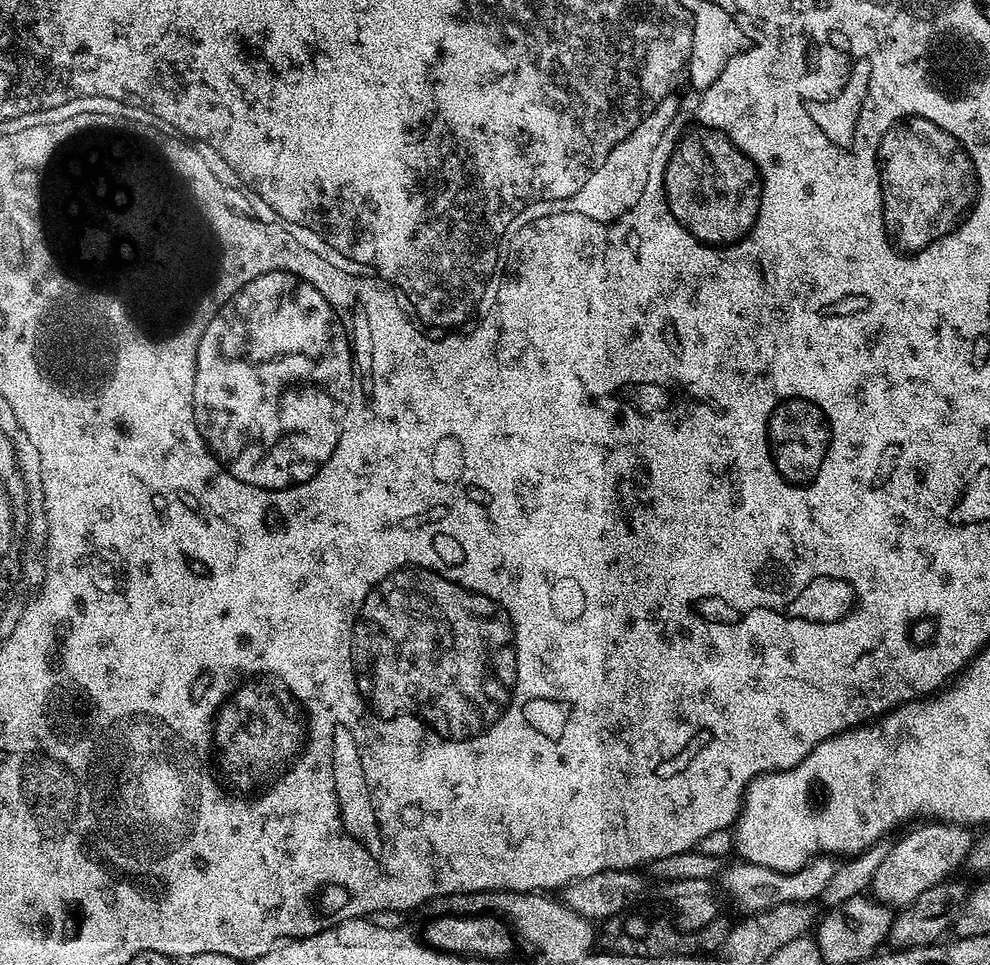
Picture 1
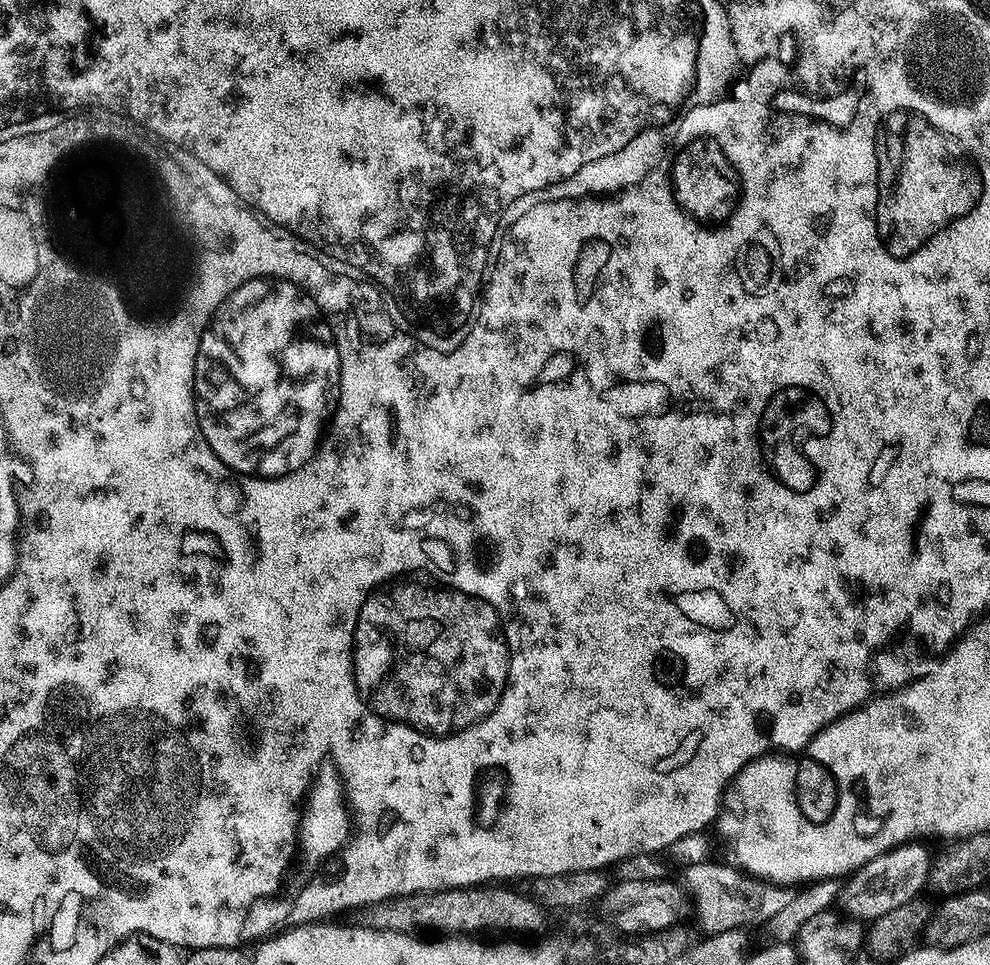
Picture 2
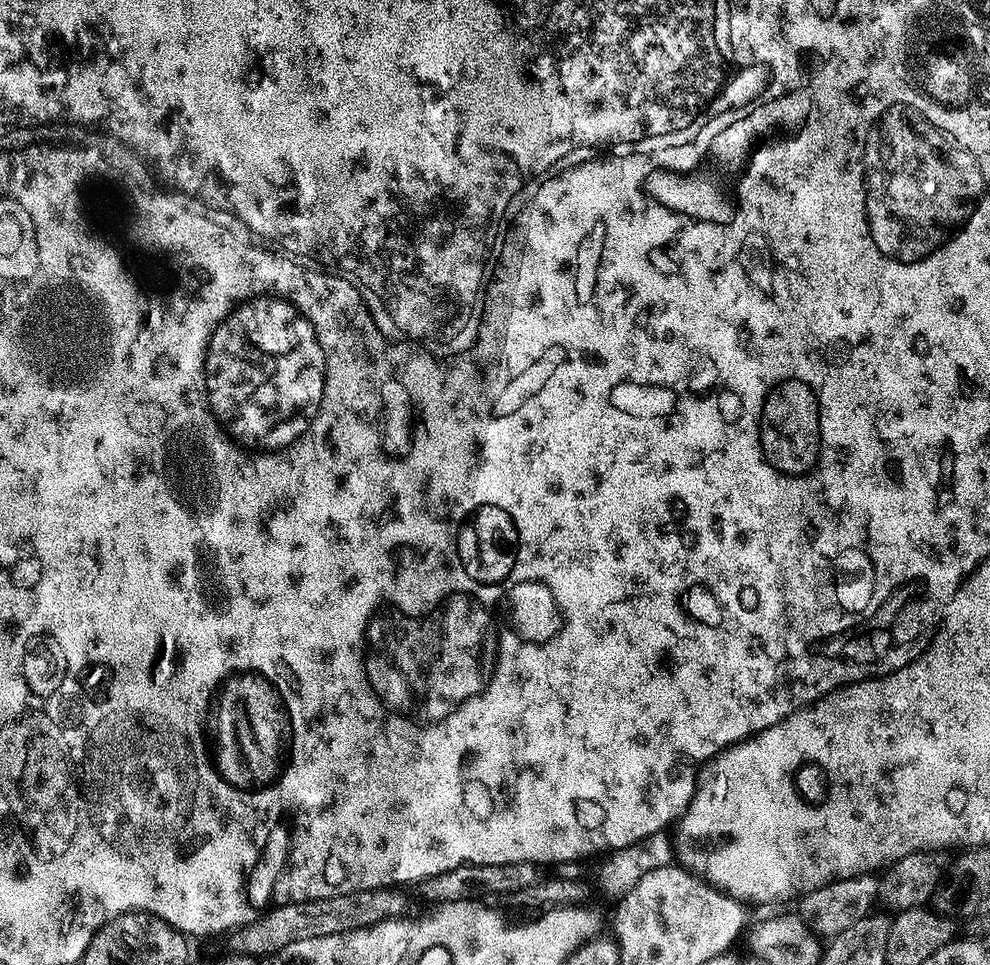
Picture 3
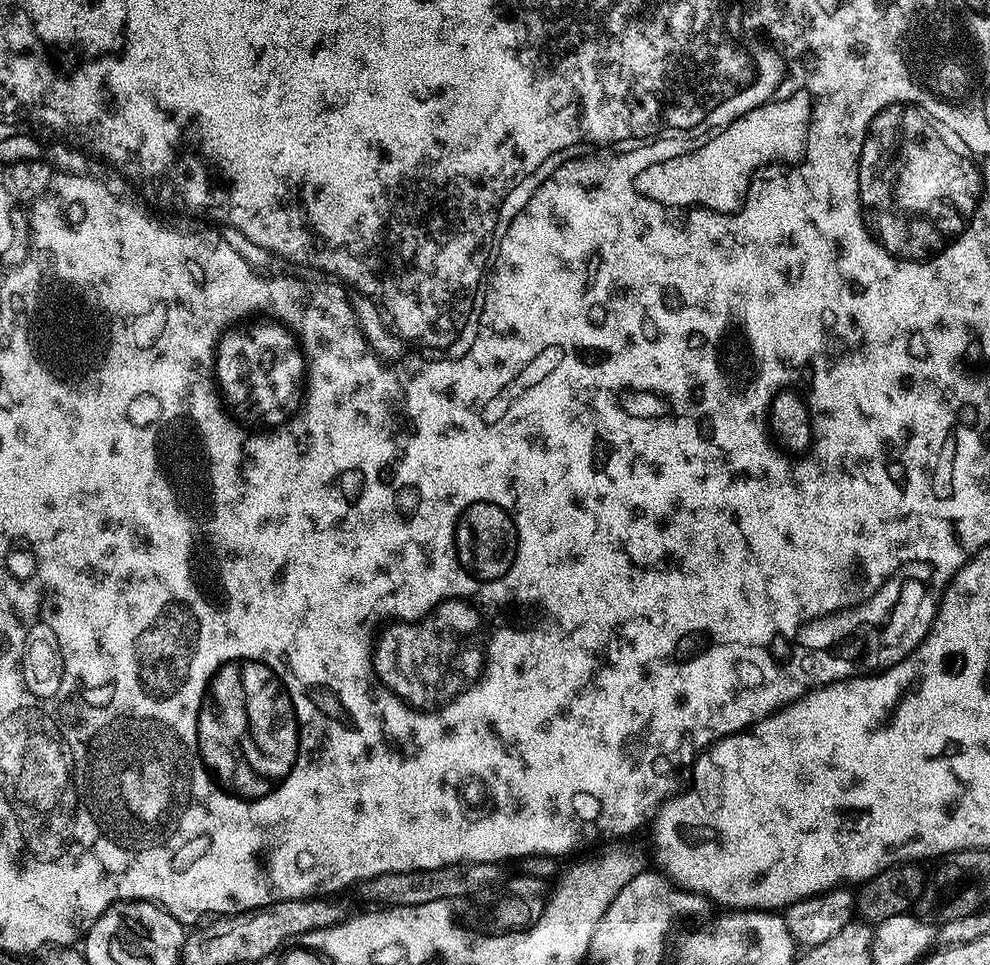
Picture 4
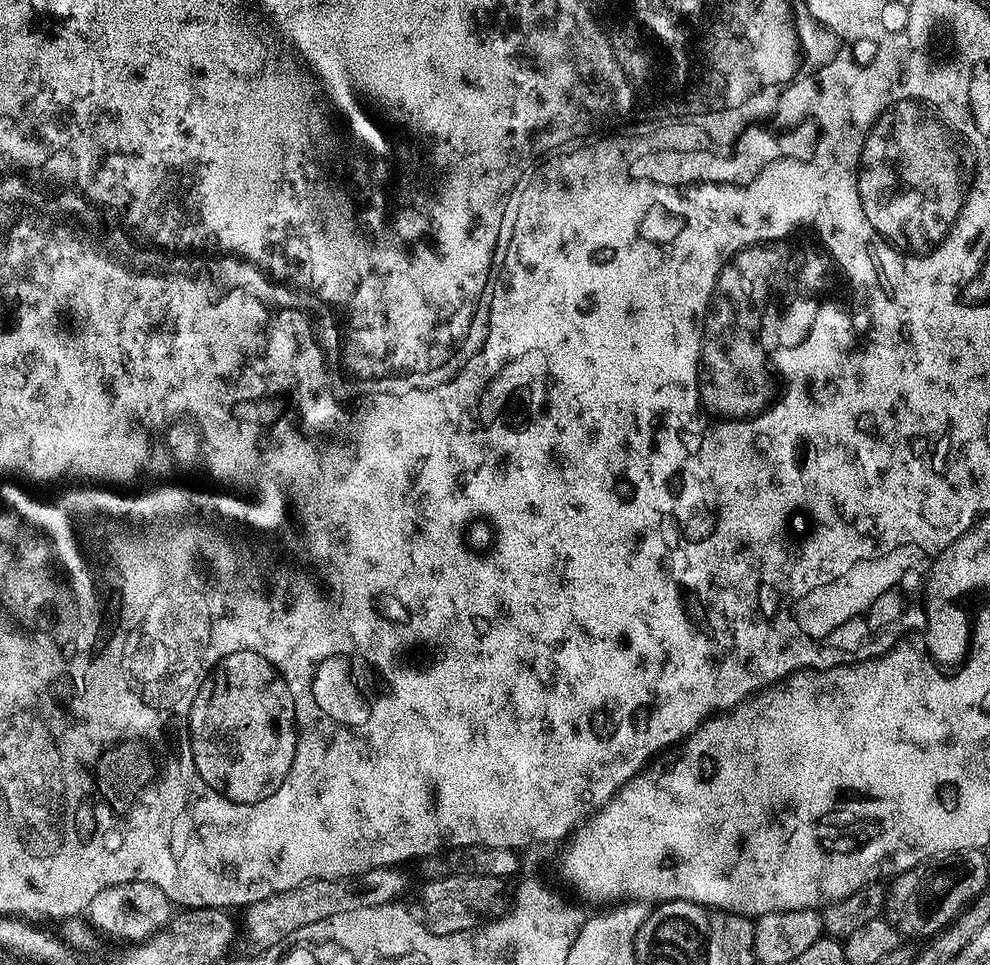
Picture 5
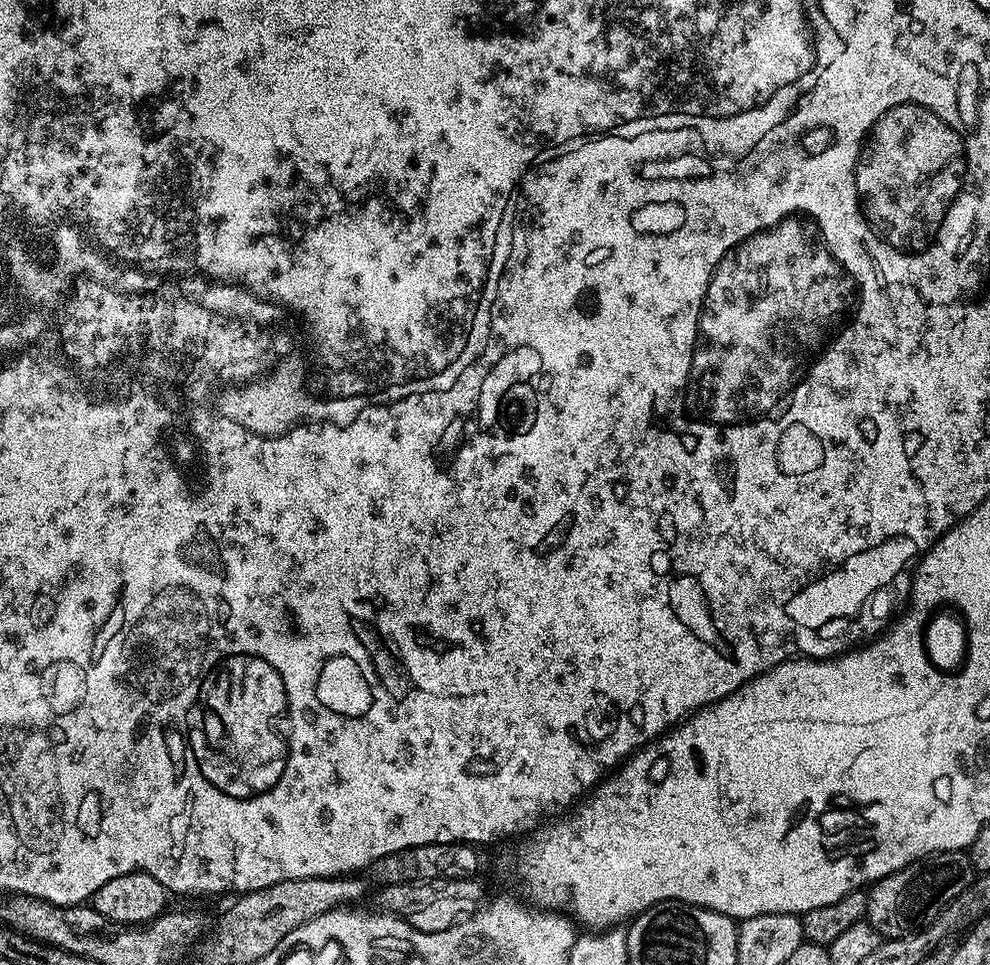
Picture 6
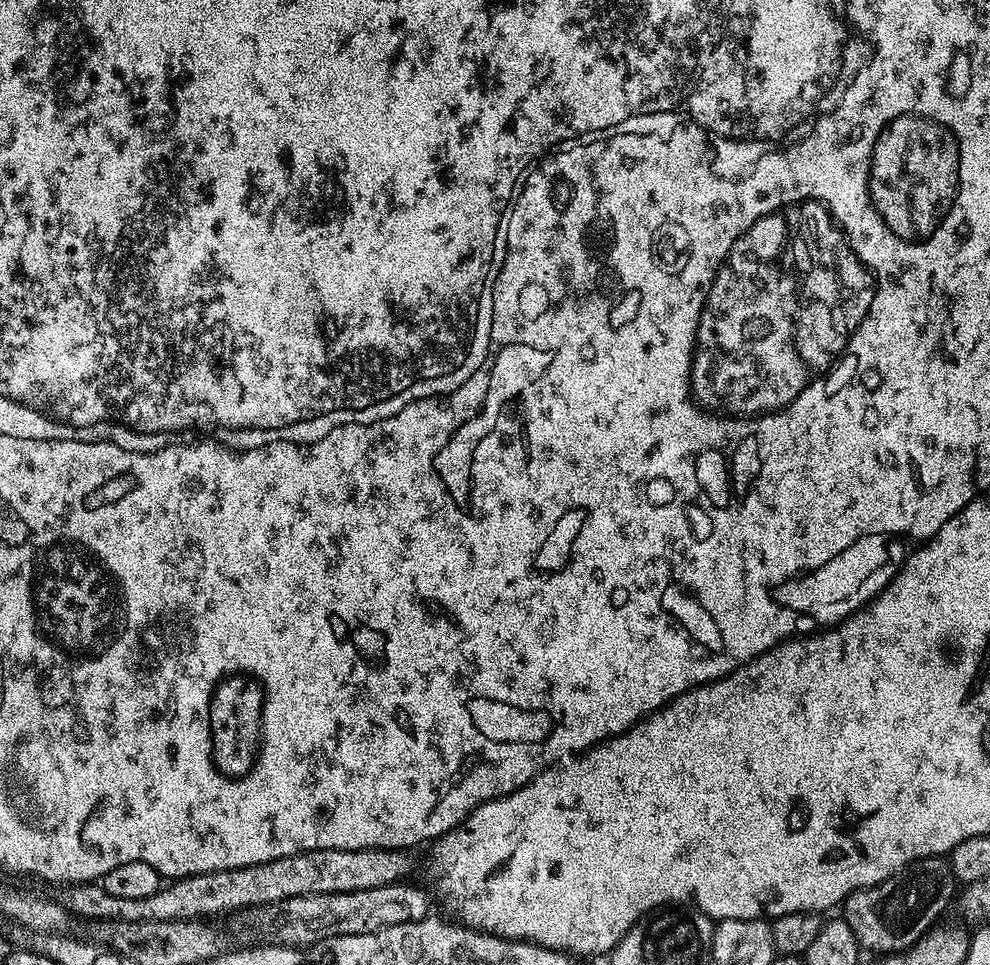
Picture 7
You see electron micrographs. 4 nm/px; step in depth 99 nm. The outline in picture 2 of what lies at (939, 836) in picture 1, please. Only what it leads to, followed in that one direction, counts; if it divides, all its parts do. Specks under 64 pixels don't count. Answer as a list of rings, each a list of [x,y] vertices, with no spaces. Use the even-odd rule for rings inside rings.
[[[920,842],[899,844],[897,848],[891,848],[889,852],[883,852],[878,858],[866,862],[857,872],[852,873],[843,881],[839,889],[838,904],[844,907],[843,915],[856,922],[871,922],[877,920],[882,914],[890,914],[890,910],[898,910],[898,906],[911,904],[917,899],[916,896],[925,889],[928,879],[928,866],[930,852],[924,849],[925,845]]]

